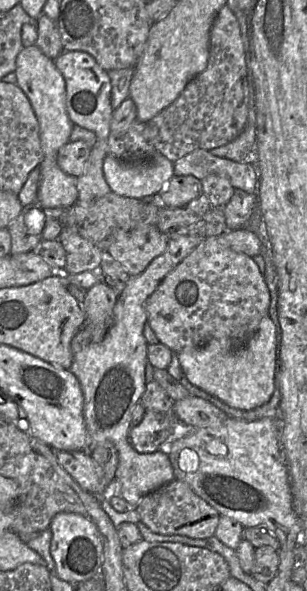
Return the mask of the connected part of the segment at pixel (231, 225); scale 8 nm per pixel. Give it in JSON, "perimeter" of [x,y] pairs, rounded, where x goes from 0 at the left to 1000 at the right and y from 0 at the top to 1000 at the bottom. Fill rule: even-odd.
{"perimeter":[[[762,320],[752,337],[730,347],[736,384],[749,389],[801,386],[801,377],[840,349],[840,333],[785,320]]]}

